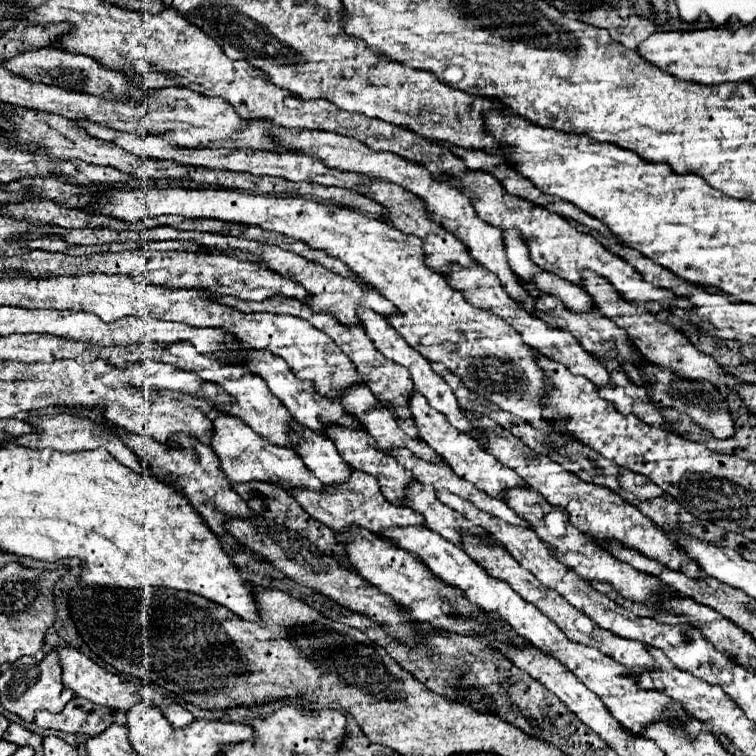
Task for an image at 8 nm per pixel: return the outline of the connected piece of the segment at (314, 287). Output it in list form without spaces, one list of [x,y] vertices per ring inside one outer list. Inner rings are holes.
[[[154,227],[154,229],[146,229],[146,231],[112,231],[112,229],[60,229],[58,231],[68,243],[76,243],[76,245],[92,245],[92,243],[110,243],[110,241],[158,241],[158,239],[182,239],[182,241],[196,241],[198,245],[202,247],[217,247],[217,249],[248,249],[252,251],[254,257],[262,259],[266,263],[266,267],[274,273],[280,273],[284,277],[290,277],[294,281],[298,281],[302,287],[306,287],[306,291],[310,291],[312,295],[312,301],[308,303],[310,307],[314,307],[314,311],[326,311],[330,315],[334,315],[342,325],[346,327],[362,327],[362,321],[358,319],[356,315],[356,309],[358,307],[368,307],[380,315],[384,315],[386,319],[390,319],[392,315],[398,313],[398,309],[394,307],[394,303],[390,303],[386,297],[382,297],[376,289],[368,289],[366,285],[362,283],[356,283],[356,281],[350,281],[346,277],[340,277],[336,273],[332,273],[330,269],[314,263],[314,261],[308,261],[304,257],[298,257],[290,251],[284,251],[276,245],[266,245],[266,243],[258,243],[258,241],[248,241],[244,237],[233,237],[230,235],[222,235],[209,232],[198,231],[178,231],[174,227]]]

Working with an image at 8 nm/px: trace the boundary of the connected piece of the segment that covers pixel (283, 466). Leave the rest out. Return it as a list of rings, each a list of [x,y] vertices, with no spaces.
[[[218,409],[206,411],[210,419],[214,419],[214,443],[212,449],[220,459],[220,467],[226,473],[226,477],[234,483],[246,483],[246,481],[262,481],[272,483],[276,487],[282,487],[288,493],[294,493],[298,489],[308,491],[324,491],[324,483],[320,479],[314,479],[314,475],[308,471],[308,467],[302,463],[300,455],[296,451],[274,447],[272,443],[266,443],[260,435],[254,435],[242,419],[232,415],[222,415]]]

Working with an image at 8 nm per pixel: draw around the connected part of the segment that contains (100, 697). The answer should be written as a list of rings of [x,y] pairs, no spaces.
[[[58,647],[56,651],[58,651],[60,663],[62,663],[64,685],[68,689],[72,689],[78,697],[84,697],[92,703],[98,703],[98,705],[104,705],[104,707],[110,707],[116,711],[130,711],[134,707],[134,703],[138,701],[140,695],[138,695],[138,689],[134,683],[128,683],[128,681],[120,679],[118,675],[106,671],[104,667],[96,665],[90,657],[86,657],[84,653],[80,653],[74,647]]]

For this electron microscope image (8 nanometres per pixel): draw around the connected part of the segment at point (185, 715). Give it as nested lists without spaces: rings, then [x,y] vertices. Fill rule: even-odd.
[[[181,706],[176,708],[171,710],[170,713],[165,712],[164,716],[174,729],[182,729],[182,727],[189,725],[194,720],[194,716]]]

